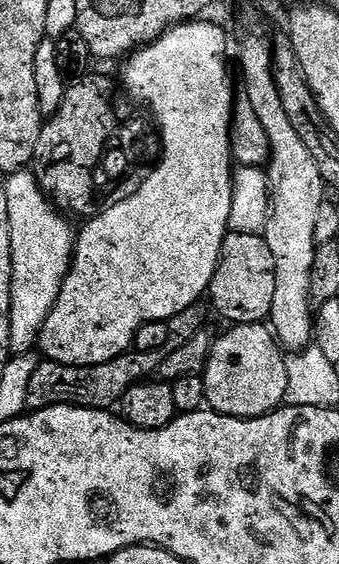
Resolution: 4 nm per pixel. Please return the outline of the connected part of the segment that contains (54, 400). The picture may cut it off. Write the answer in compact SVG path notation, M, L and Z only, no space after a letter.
M129 350L118 358L93 368L66 366L55 364L52 360L44 360L30 378L30 387L26 393L28 408L35 410L59 404L73 404L75 408L115 409L126 394L126 390L130 390L135 384L147 381L151 377L148 376L151 372L152 375L159 373L161 359L160 352Z

